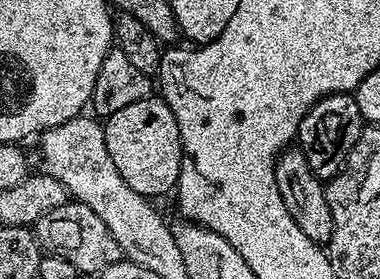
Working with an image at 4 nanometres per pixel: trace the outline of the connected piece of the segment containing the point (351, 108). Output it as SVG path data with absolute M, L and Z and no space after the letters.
M338 92L324 96L311 107L299 127L297 147L305 154L305 162L309 162L309 170L313 170L317 179L324 182L333 180L338 172L343 171L347 156L354 150L364 127L354 95Z

